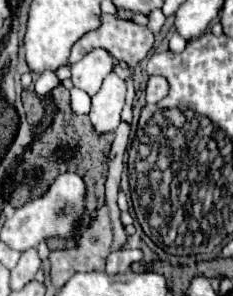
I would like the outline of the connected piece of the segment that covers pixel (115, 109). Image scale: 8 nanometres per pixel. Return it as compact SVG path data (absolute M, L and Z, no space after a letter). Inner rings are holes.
M111 72L105 80L101 90L91 98L91 124L97 134L113 132L121 122L121 110L125 104L127 84L115 72Z

